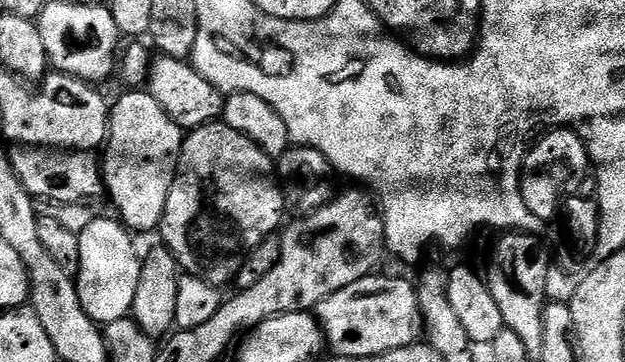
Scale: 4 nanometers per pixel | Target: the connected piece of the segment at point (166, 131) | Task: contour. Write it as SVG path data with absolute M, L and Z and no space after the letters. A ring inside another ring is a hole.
M127 91L119 102L112 104L109 109L109 124L105 152L101 157L101 172L106 196L111 196L115 204L114 212L118 214L128 230L136 234L158 230L159 221L165 211L165 199L169 199L169 187L175 178L175 169L179 165L179 153L183 150L184 130L180 129L165 111L161 111L161 103L153 99L146 91Z

